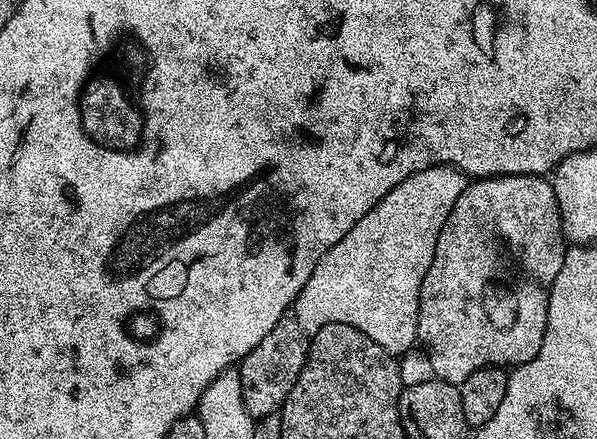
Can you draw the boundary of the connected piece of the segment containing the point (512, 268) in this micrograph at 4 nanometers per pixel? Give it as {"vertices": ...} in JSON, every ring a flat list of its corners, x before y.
{"vertices":[[485,176,473,179,458,194,458,202,454,202,454,210,445,218,442,230,438,234,438,246,434,246,434,262,430,262,430,270,426,270,426,278,422,278,420,287,420,305,418,306,418,330,416,335,419,343,430,358,430,366,434,366,434,377,444,380,447,384,460,385,474,370,483,368,503,368,530,362,538,354,546,334,548,321,548,303,550,302,551,286,558,270,562,267,566,251,566,239,563,223,560,221,559,206,555,198,555,190,551,183,542,176]]}

